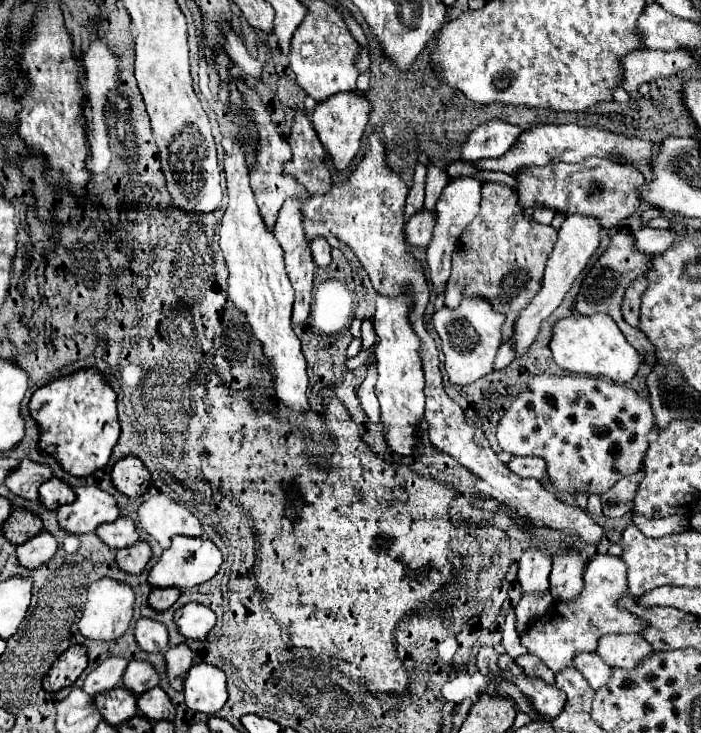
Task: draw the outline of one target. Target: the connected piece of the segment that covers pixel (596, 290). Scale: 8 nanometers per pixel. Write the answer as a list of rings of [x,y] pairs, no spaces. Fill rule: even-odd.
[[[616,233],[612,237],[608,249],[596,259],[596,263],[590,269],[590,273],[584,277],[582,287],[580,287],[580,295],[576,295],[576,299],[574,299],[574,311],[582,313],[582,315],[592,315],[592,313],[606,313],[606,315],[610,315],[616,321],[616,325],[620,327],[620,331],[624,333],[626,341],[636,351],[646,353],[646,367],[654,367],[654,363],[656,363],[654,347],[650,347],[650,341],[646,339],[646,335],[640,329],[630,327],[622,319],[622,315],[620,315],[620,303],[622,303],[622,295],[624,295],[626,285],[632,279],[636,279],[640,275],[646,275],[646,271],[650,267],[650,255],[644,255],[644,253],[636,251],[632,243],[634,243],[634,237],[630,233]]]

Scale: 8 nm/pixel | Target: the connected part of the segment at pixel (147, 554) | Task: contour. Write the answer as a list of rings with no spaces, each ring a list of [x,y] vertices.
[[[138,541],[136,545],[124,547],[116,553],[116,565],[126,573],[138,575],[138,573],[142,573],[142,569],[150,561],[150,557],[152,557],[150,545],[146,541]]]

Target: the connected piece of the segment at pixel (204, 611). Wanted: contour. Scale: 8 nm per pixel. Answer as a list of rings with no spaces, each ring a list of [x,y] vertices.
[[[186,603],[184,607],[174,611],[174,623],[182,637],[204,641],[208,631],[216,623],[216,615],[200,603]]]

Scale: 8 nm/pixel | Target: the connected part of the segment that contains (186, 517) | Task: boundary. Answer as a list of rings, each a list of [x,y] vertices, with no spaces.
[[[156,493],[140,503],[138,519],[142,529],[154,537],[162,549],[170,547],[170,539],[174,535],[200,537],[202,525],[198,517],[194,517],[188,509],[174,503],[168,495]]]

